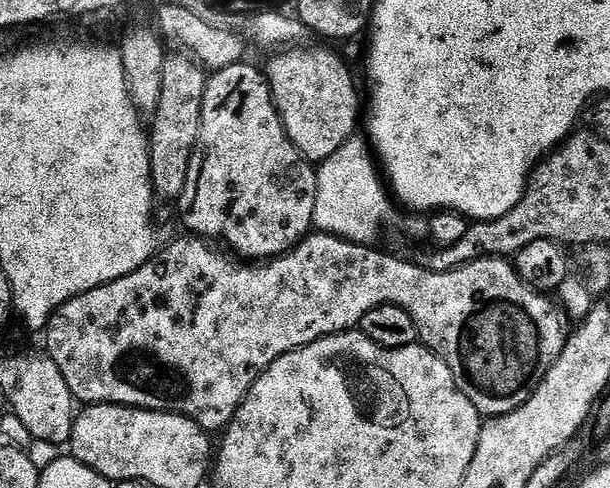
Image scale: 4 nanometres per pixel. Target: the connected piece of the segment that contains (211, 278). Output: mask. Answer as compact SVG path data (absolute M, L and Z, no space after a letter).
M326 233L308 234L298 247L288 251L286 255L272 258L270 261L264 262L262 265L243 265L247 267L234 267L229 260L225 259L221 255L218 255L215 251L210 251L210 249L207 248L201 240L199 240L202 238L187 238L191 239L179 239L176 243L169 244L167 248L164 246L150 262L147 262L143 267L137 269L135 272L129 273L128 276L121 277L117 281L113 281L104 287L98 287L92 291L86 291L83 295L73 297L70 301L68 301L68 303L62 303L55 311L55 314L51 316L45 328L45 336L47 335L47 353L45 353L45 355L46 358L50 360L52 364L55 364L59 370L65 387L69 389L69 393L75 401L78 401L80 404L83 402L83 405L110 403L116 407L133 407L140 411L165 411L168 415L184 415L186 419L193 420L201 431L206 433L213 433L213 431L216 431L216 433L219 433L226 428L227 424L230 423L231 418L237 413L237 409L243 404L243 399L249 393L249 389L255 383L255 380L259 378L259 374L265 369L269 369L269 365L273 365L273 361L277 361L281 357L285 357L285 353L293 353L305 345L313 345L317 341L321 341L330 335L342 335L350 332L352 329L358 328L359 322L362 321L366 315L368 315L371 311L377 310L379 307L379 299L391 299L391 295L395 295L395 299L399 299L399 291L387 291L387 279L379 279L379 271L371 271L371 267L363 267L363 263L355 263L355 255L351 255L351 243L348 243L344 239L338 239L333 235Z

